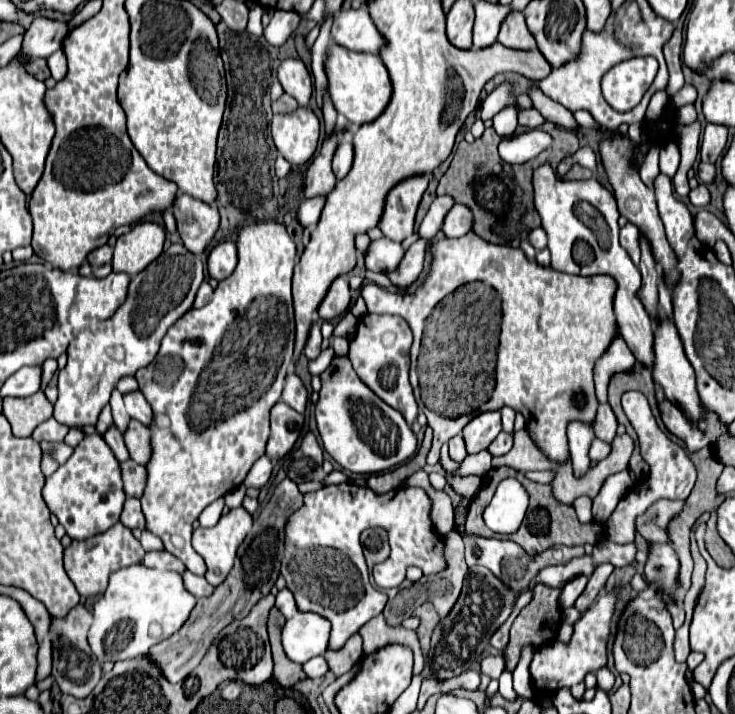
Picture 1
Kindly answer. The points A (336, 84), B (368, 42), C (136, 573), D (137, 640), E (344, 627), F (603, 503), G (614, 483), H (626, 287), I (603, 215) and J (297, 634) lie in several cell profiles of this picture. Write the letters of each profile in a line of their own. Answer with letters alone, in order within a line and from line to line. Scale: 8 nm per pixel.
A
B
C D
E
F G
H I
J

